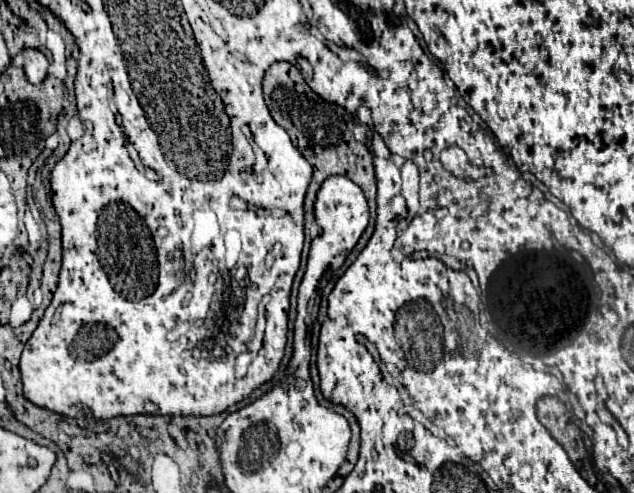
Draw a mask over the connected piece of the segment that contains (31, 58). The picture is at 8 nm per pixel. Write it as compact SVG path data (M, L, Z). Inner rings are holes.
M24 49L22 53L24 57L24 73L26 73L26 79L28 83L32 85L40 85L40 81L46 79L48 75L48 59L46 55L40 51L40 49Z

